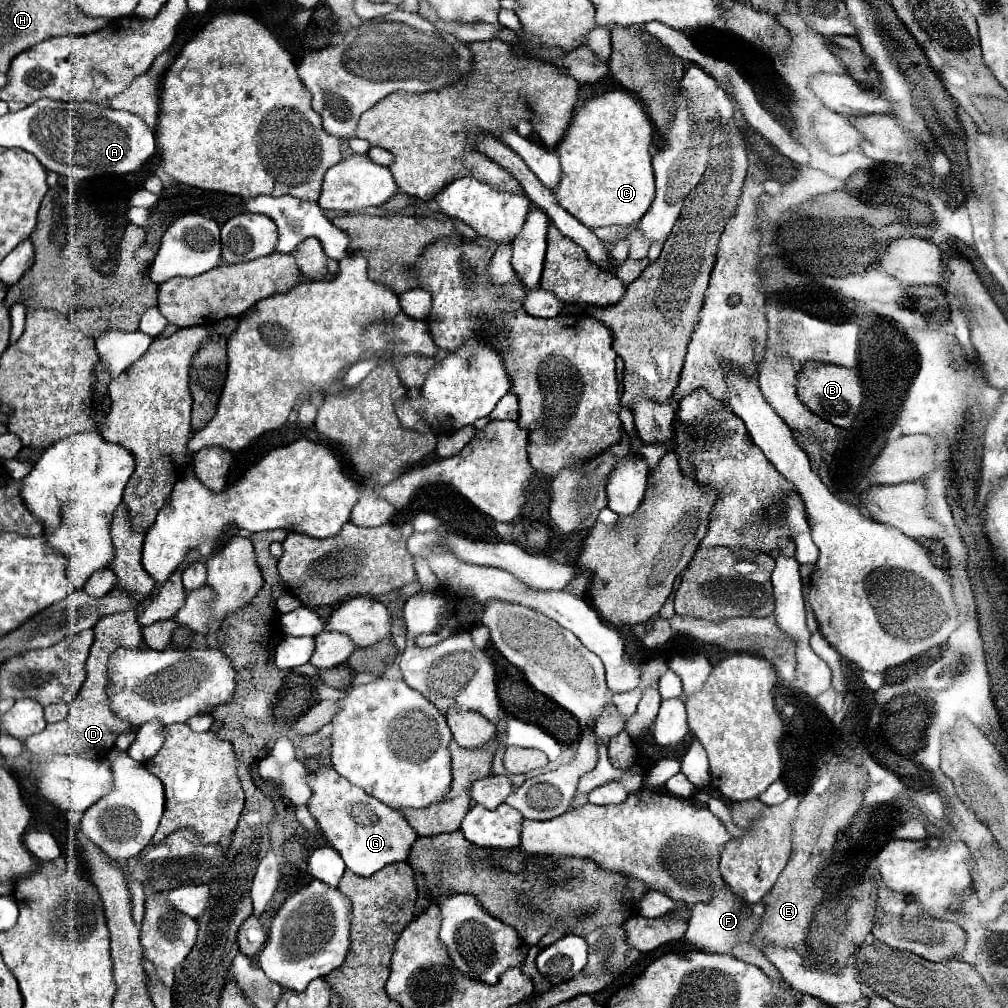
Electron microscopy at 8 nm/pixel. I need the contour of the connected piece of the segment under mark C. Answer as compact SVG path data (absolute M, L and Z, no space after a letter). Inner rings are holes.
M612 88L588 100L582 108L576 108L564 140L556 148L562 162L562 180L554 194L560 206L588 228L612 224L636 226L636 222L640 222L640 218L654 200L652 154L648 152L652 136L654 128L648 120L648 114L644 112L644 106L636 96L630 96L630 92L622 88Z

